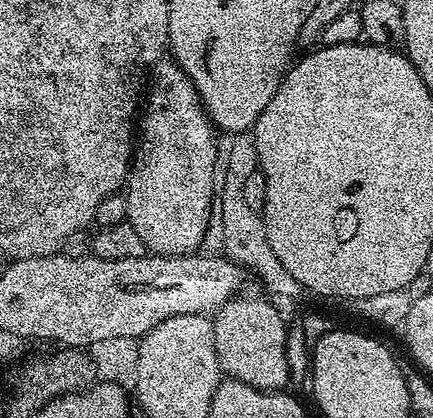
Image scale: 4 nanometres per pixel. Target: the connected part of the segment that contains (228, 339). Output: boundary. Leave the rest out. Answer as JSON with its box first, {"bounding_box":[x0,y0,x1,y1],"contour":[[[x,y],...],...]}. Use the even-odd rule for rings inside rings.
{"bounding_box":[214,294,291,393],"contour":[[[247,294],[233,296],[224,307],[214,312],[219,370],[226,378],[241,381],[257,391],[275,393],[286,388],[283,386],[291,375],[291,367],[287,364],[287,323],[266,294]]]}

